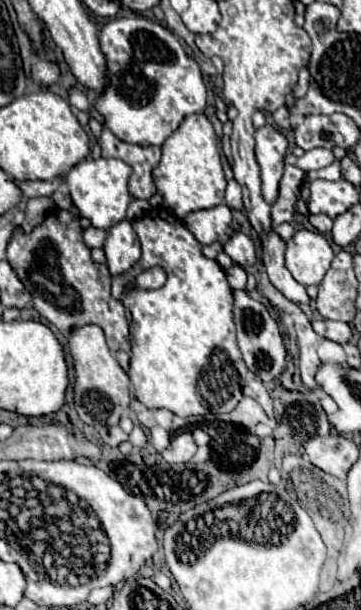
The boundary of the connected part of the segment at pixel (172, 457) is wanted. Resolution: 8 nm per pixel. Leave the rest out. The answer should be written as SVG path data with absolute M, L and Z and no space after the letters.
M182 432L178 436L172 438L170 446L166 450L162 450L162 458L170 464L182 464L182 462L190 462L190 458L196 454L196 444L190 436L190 432Z

